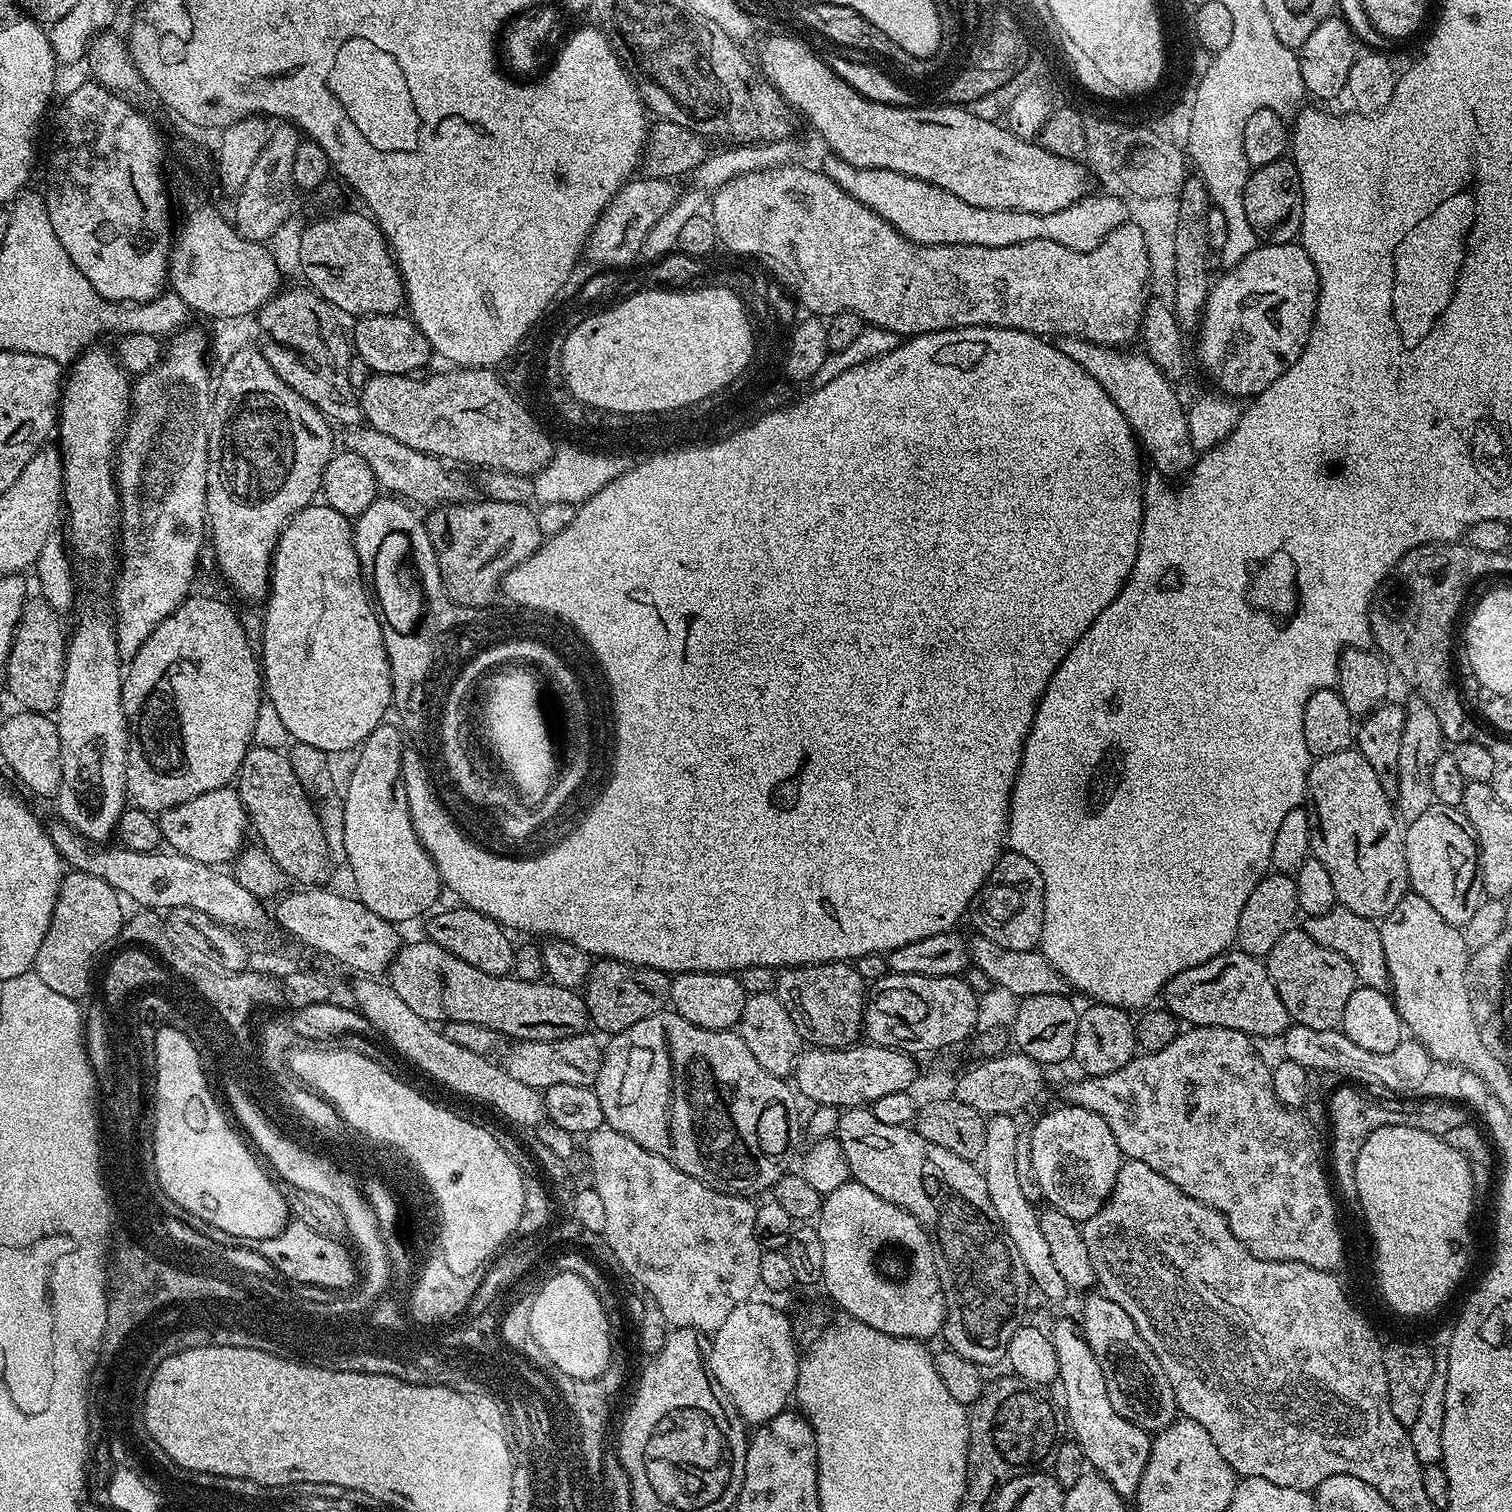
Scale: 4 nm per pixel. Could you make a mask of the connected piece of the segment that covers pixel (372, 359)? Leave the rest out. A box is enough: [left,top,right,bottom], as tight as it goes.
[350,315,434,376]

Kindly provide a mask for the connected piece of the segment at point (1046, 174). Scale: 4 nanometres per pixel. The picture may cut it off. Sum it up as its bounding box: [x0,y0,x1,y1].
[758,36,1090,214]

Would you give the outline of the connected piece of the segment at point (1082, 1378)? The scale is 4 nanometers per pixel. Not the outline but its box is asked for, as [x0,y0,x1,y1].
[1050,1319,1153,1497]

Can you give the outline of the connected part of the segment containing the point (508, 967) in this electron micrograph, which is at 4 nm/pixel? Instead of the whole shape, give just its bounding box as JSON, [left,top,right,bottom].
[427,906,514,976]

